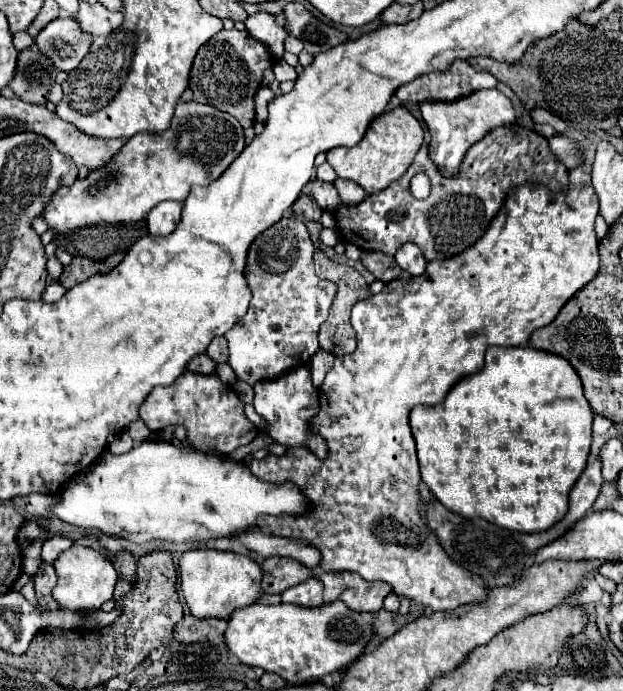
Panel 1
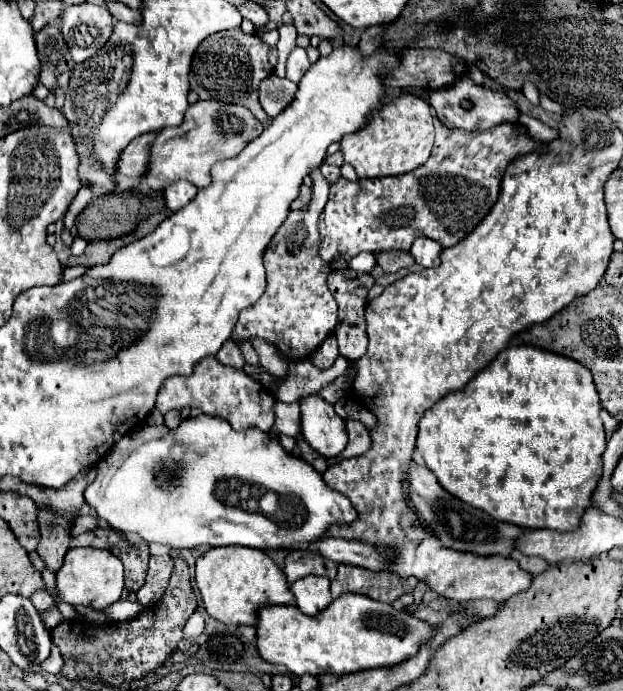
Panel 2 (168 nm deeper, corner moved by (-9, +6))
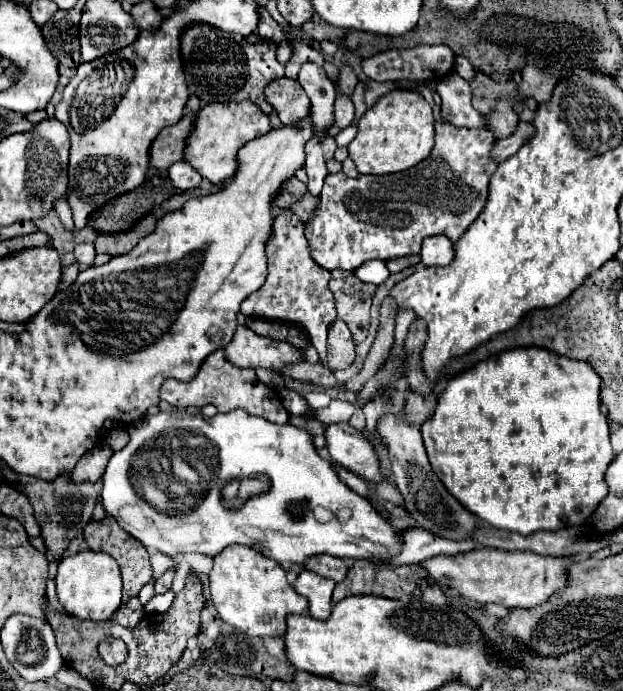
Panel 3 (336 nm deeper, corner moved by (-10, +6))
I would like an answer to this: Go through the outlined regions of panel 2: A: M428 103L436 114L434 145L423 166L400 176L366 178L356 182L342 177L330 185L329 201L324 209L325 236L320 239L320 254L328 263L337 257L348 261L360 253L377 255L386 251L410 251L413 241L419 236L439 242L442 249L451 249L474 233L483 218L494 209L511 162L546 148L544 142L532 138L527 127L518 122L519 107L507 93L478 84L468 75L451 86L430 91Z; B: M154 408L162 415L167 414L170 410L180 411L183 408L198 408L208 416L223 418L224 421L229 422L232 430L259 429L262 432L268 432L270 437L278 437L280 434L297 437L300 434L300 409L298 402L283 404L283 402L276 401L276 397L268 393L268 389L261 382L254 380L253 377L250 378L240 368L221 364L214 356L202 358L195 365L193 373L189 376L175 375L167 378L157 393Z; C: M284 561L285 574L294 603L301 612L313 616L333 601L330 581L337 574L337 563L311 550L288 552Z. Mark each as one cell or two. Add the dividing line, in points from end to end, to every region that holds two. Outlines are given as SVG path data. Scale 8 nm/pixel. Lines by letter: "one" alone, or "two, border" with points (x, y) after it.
A: two, border (435, 118), (439, 119), (447, 127), (465, 130), (489, 129), (498, 123), (517, 122)
B: two, border (276, 401), (272, 408), (273, 421), (268, 431)
C: two, border (330, 580), (324, 575), (310, 574), (299, 577), (289, 585)

